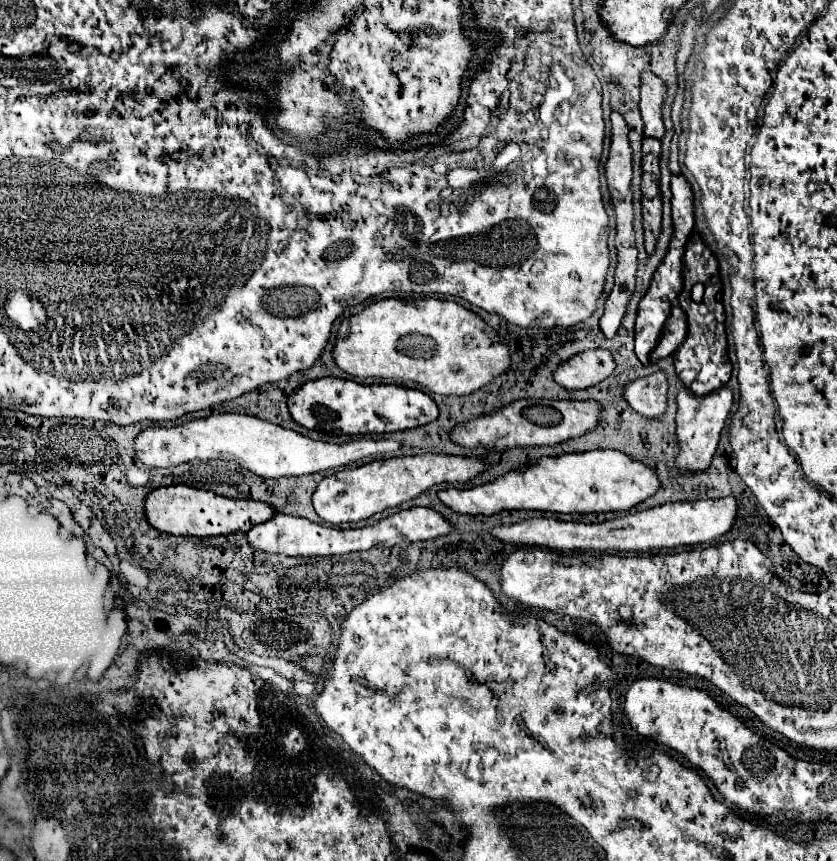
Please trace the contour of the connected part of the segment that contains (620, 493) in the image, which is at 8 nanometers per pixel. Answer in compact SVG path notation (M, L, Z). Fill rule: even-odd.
M591 450L561 456L545 456L523 470L511 470L487 484L467 490L439 490L439 500L457 514L495 514L501 510L543 510L557 514L621 512L637 506L659 490L651 468L631 460L619 450Z

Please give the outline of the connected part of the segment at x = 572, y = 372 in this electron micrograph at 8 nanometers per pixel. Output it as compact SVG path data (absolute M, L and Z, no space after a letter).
M585 350L559 364L559 368L555 370L555 382L569 390L589 388L605 380L613 372L613 368L615 362L609 350Z

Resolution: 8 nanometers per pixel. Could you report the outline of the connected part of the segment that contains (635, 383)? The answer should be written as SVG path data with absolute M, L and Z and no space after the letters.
M663 372L635 378L623 388L625 402L641 416L655 418L667 410L667 378Z

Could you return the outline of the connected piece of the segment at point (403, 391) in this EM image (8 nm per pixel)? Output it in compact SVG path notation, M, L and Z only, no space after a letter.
M319 378L299 386L287 400L291 418L307 430L341 434L387 434L433 422L439 412L435 402L421 390L395 384L357 384L343 378Z

